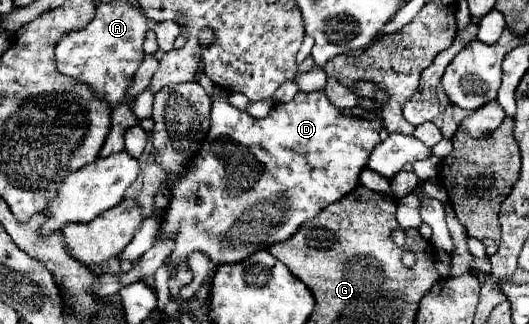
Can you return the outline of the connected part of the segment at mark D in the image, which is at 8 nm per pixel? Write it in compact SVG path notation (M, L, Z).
M214 88L214 94L212 94L212 124L210 124L210 130L206 134L206 140L202 144L202 148L198 150L198 154L184 166L184 172L178 174L178 176L170 176L168 178L168 196L170 196L170 204L168 208L164 210L162 214L162 222L160 222L160 238L172 238L174 240L174 248L170 252L170 258L164 262L164 266L170 268L170 278L174 278L180 270L180 266L188 266L188 256L192 252L204 252L210 262L214 262L216 266L220 264L236 264L240 260L246 260L248 256L252 256L256 250L268 250L272 244L276 242L286 242L290 240L296 230L302 226L302 222L306 220L312 220L316 218L328 204L340 200L342 196L346 196L350 190L356 188L358 184L358 174L364 170L362 164L366 164L366 158L368 154L372 152L372 148L378 144L380 140L380 130L384 128L382 120L380 120L380 114L378 114L378 108L370 108L370 110L362 110L360 106L354 108L338 108L334 106L326 92L318 90L318 92L298 92L294 96L292 102L288 104L274 104L270 114L266 118L254 118L250 116L248 112L240 112L238 108L234 108L230 102L228 102L228 92L224 92L222 88Z

